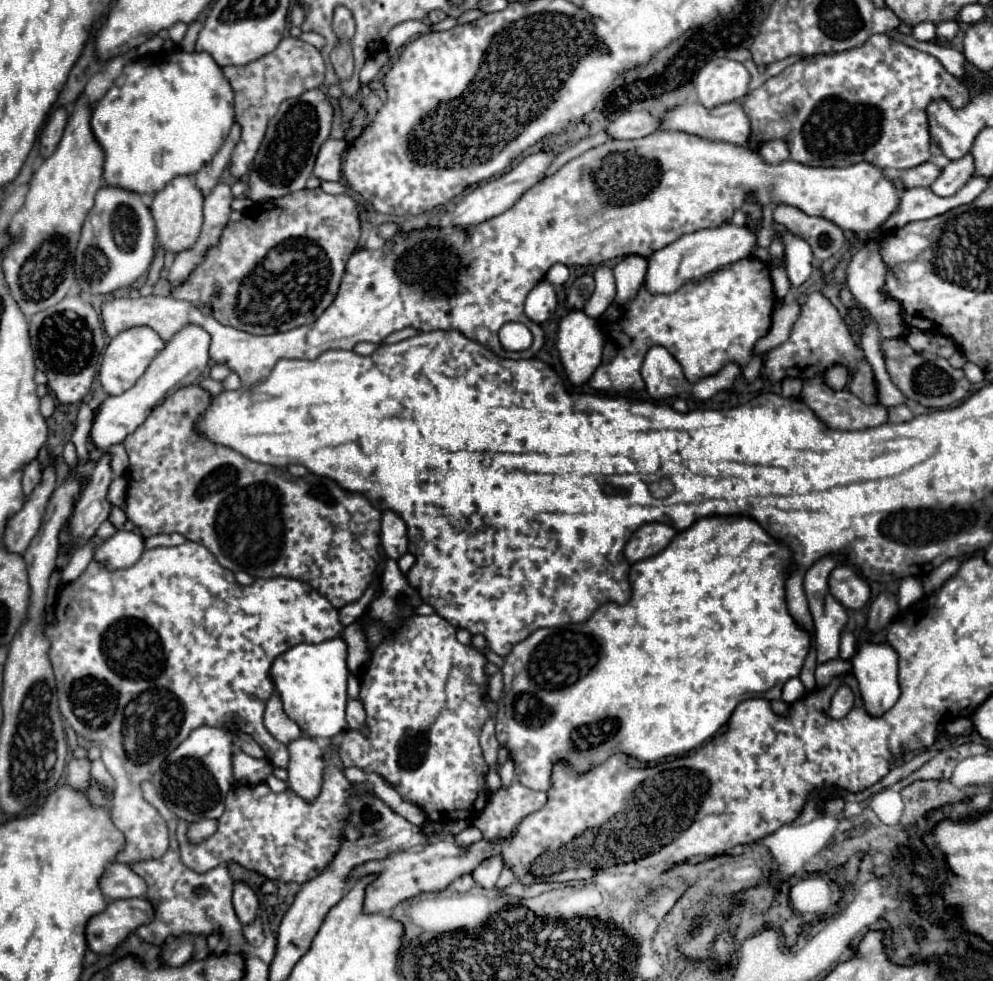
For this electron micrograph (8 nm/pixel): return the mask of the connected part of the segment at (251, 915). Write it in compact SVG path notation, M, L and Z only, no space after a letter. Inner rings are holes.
M234 884L234 898L232 898L232 904L234 904L234 910L236 910L236 916L240 920L242 926L248 926L256 920L256 914L258 914L258 896L256 892L246 886L246 884Z

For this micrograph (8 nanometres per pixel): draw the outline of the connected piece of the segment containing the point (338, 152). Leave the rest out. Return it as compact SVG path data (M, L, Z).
M326 140L320 146L312 174L320 180L338 182L342 178L342 154L344 154L344 150L346 150L344 140Z

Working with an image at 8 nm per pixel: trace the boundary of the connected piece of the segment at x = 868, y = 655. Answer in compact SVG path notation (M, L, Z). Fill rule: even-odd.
M864 642L856 656L852 658L852 672L860 684L860 694L862 694L862 700L864 700L864 706L866 710L872 714L872 716L882 716L886 710L890 710L898 696L900 696L900 688L898 688L898 654L896 650L888 644L888 642L882 642L882 644L876 644L876 642Z

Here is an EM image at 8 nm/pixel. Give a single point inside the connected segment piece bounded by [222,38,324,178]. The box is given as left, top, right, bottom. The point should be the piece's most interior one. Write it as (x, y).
(293, 67)

